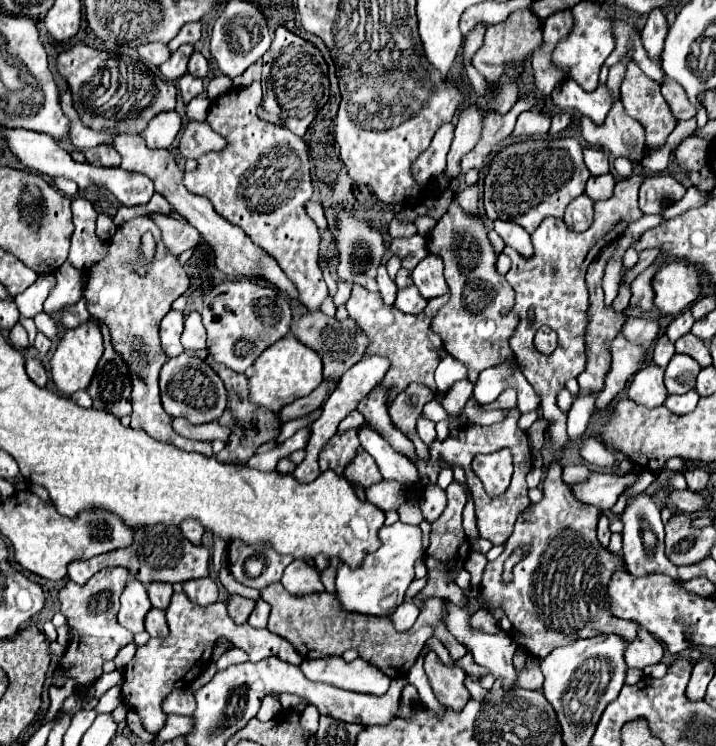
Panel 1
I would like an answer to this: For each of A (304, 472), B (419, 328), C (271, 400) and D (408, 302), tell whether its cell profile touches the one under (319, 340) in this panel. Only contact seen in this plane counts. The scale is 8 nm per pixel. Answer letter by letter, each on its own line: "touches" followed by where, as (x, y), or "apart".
A: touches (348, 368)
B: touches (362, 333)
C: touches (312, 349)
D: apart

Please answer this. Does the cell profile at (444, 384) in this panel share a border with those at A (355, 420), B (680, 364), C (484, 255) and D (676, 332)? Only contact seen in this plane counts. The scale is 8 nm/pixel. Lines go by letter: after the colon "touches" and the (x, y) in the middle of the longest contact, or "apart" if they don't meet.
A: apart
B: apart
C: touches (460, 361)
D: apart

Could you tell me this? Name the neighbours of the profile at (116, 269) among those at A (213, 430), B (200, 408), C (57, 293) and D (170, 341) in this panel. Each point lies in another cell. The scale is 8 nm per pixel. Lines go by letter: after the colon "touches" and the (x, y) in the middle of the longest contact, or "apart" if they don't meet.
A: touches (184, 436)
B: touches (159, 391)
C: touches (84, 285)
D: touches (159, 335)

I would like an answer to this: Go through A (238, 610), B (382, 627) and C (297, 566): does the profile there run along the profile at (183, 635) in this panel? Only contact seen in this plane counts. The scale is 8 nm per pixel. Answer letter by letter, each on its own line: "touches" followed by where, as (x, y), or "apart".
A: touches (232, 618)
B: touches (287, 642)
C: apart

